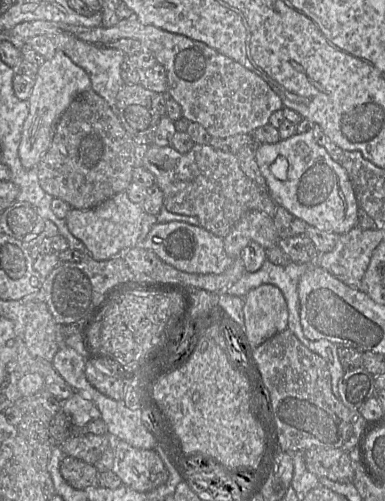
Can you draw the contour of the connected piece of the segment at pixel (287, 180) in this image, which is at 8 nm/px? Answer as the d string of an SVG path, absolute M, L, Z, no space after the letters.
M312 130L277 143L256 144L255 158L268 192L278 206L322 231L342 235L357 226L359 205L349 176L316 142Z

